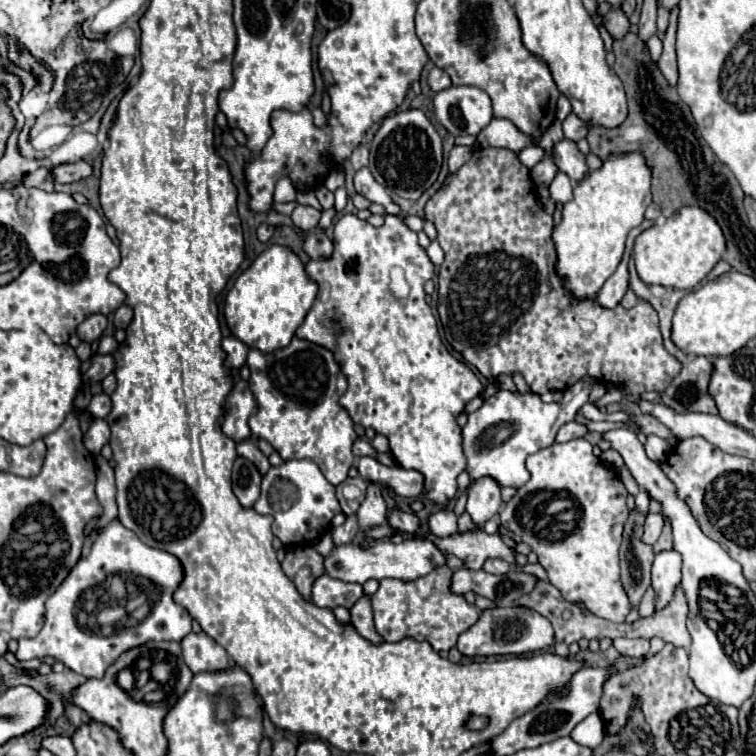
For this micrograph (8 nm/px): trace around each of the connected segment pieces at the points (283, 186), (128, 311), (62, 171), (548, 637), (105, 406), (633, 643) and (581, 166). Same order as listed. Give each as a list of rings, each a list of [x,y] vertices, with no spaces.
[[[283,177],[275,187],[275,203],[287,203],[287,201],[295,201],[295,187],[287,177]]]
[[[121,305],[117,311],[115,311],[115,327],[117,329],[127,329],[127,325],[131,323],[133,319],[133,309],[127,307],[127,305]]]
[[[77,161],[77,163],[67,163],[67,165],[57,165],[51,169],[51,179],[55,183],[73,183],[79,179],[85,179],[91,175],[91,165],[87,161]]]
[[[493,607],[481,611],[477,623],[459,635],[457,649],[467,657],[489,655],[521,655],[537,649],[545,649],[555,641],[549,619],[529,607]]]
[[[105,393],[93,395],[93,397],[91,397],[91,403],[89,403],[87,409],[89,409],[91,417],[105,419],[105,417],[109,415],[109,411],[111,411],[111,399],[109,399],[109,395],[105,395]]]
[[[615,639],[613,641],[615,649],[623,655],[645,655],[649,651],[649,641],[647,639]]]
[[[563,139],[563,141],[555,143],[551,153],[553,153],[553,163],[557,165],[557,169],[567,173],[575,183],[587,175],[589,167],[585,165],[585,155],[577,149],[577,145],[573,141]]]

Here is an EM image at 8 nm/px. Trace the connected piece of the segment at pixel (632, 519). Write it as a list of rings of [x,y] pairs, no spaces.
[[[633,509],[625,523],[623,541],[621,541],[621,581],[629,595],[633,607],[639,605],[645,589],[651,583],[651,563],[653,563],[653,545],[643,541],[643,523],[645,515]]]

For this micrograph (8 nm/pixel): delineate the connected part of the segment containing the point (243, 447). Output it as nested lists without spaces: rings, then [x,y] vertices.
[[[249,437],[249,439],[243,439],[243,441],[237,443],[237,453],[239,453],[241,457],[245,457],[245,459],[257,463],[257,469],[261,471],[261,475],[265,475],[265,471],[271,467],[269,461],[267,461],[267,457],[257,449],[255,439],[251,439],[251,437]]]

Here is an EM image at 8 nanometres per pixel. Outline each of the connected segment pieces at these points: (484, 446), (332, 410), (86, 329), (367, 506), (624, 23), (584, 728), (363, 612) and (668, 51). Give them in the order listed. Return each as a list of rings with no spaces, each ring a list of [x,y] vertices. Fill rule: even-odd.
[[[581,379],[581,383],[575,383],[565,391],[561,403],[543,403],[537,393],[525,395],[505,389],[487,397],[477,411],[469,413],[469,421],[463,427],[463,451],[471,479],[493,477],[503,487],[523,487],[529,481],[529,471],[525,469],[527,455],[537,453],[555,441],[559,427],[575,419],[581,405],[587,403],[593,385],[593,379]]]
[[[293,337],[285,349],[273,353],[251,349],[247,365],[251,369],[249,385],[259,405],[257,415],[249,419],[251,435],[267,439],[285,461],[309,457],[329,483],[343,483],[353,465],[351,445],[357,433],[347,409],[339,403],[339,397],[347,389],[347,379],[333,353],[321,345]]]
[[[95,313],[95,315],[89,315],[83,323],[79,323],[75,333],[79,335],[79,339],[93,343],[93,341],[97,341],[101,337],[105,327],[107,327],[107,317],[101,315],[101,313]]]
[[[367,483],[367,495],[361,501],[361,507],[357,511],[357,517],[361,519],[361,531],[359,531],[359,541],[361,543],[369,543],[367,539],[363,539],[363,533],[373,525],[385,523],[385,515],[387,515],[387,505],[385,505],[385,499],[381,495],[379,485],[377,483]]]
[[[619,7],[619,9],[611,9],[607,15],[605,15],[605,27],[611,31],[611,35],[615,37],[615,39],[619,39],[619,37],[623,37],[627,31],[629,31],[629,27],[631,27],[631,23],[629,23],[629,17],[623,13],[623,9]]]
[[[591,713],[581,723],[577,723],[575,729],[571,731],[573,741],[577,741],[579,745],[585,745],[585,747],[591,747],[591,749],[601,743],[603,735],[605,735],[605,723],[599,713]]]
[[[363,595],[351,609],[351,623],[353,627],[369,641],[373,643],[381,643],[383,639],[377,635],[377,631],[373,631],[373,609],[371,609],[371,597]]]
[[[677,7],[671,9],[669,17],[669,29],[663,39],[663,53],[659,57],[659,69],[665,75],[665,79],[675,87],[677,85],[677,55],[675,55],[675,31],[677,31]]]

